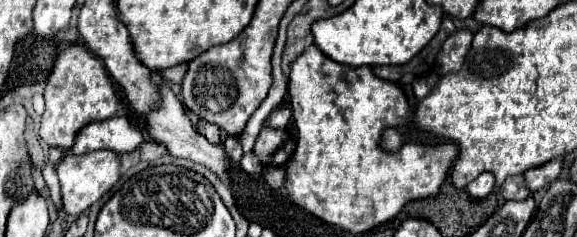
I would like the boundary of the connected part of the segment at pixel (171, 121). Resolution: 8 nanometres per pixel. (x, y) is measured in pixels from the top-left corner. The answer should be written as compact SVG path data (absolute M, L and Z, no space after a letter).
M152 73L152 81L156 85L160 85L160 91L162 91L162 105L158 111L152 111L146 115L146 121L148 121L148 133L162 145L166 145L168 153L174 155L174 157L184 157L184 159L190 159L190 161L196 161L196 163L204 163L210 171L214 171L220 179L228 179L228 157L224 153L224 149L220 145L212 145L206 141L206 137L202 137L200 133L194 131L192 127L192 121L188 119L186 115L186 109L182 107L182 103L174 97L174 93L164 85L162 77L158 73Z

